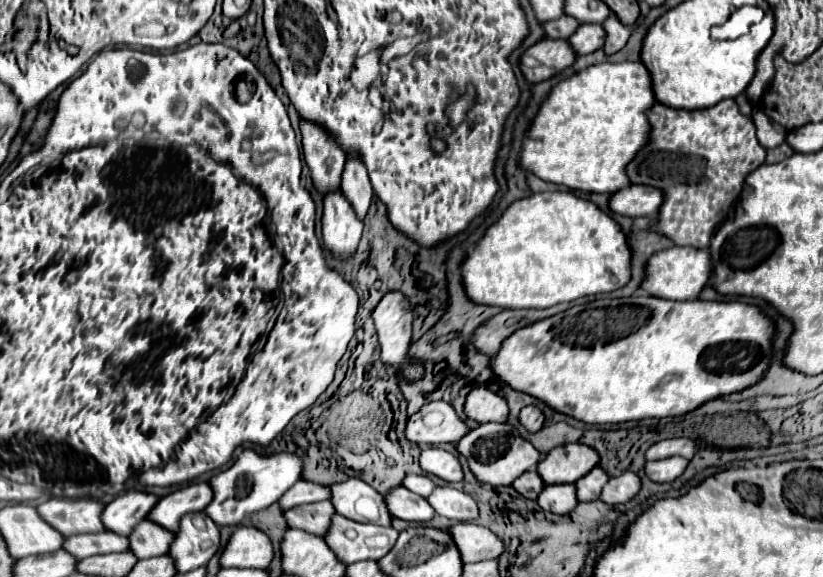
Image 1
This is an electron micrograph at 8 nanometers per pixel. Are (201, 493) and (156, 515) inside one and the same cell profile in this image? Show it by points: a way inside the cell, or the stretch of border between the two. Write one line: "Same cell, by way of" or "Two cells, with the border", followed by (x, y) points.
Same cell, by way of (201, 502)

